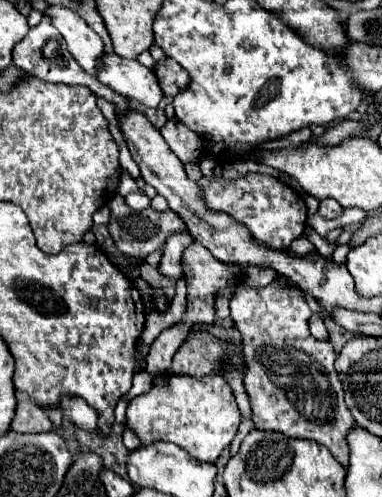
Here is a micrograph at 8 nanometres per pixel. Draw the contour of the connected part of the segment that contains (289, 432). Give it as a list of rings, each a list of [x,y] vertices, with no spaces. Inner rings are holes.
[[[276,277],[268,287],[250,287],[244,281],[236,285],[230,297],[230,311],[234,327],[242,333],[242,359],[246,365],[244,387],[252,405],[252,421],[260,431],[278,431],[286,437],[312,439],[324,447],[346,467],[348,465],[348,445],[346,433],[354,427],[354,419],[344,405],[344,391],[340,387],[338,373],[334,371],[336,353],[332,341],[320,341],[310,335],[308,321],[312,309],[306,303],[306,295],[300,287],[294,287],[284,277]]]

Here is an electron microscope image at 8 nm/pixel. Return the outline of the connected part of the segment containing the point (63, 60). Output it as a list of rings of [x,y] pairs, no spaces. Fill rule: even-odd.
[[[48,15],[42,17],[42,21],[32,27],[28,31],[28,35],[14,47],[12,51],[12,61],[16,67],[24,69],[28,75],[34,75],[38,79],[50,81],[50,83],[66,83],[66,85],[86,85],[92,89],[92,93],[96,97],[102,97],[106,101],[110,101],[118,113],[126,113],[128,111],[128,99],[124,95],[118,95],[116,91],[112,91],[110,87],[104,87],[98,79],[94,79],[92,75],[86,75],[78,63],[72,59],[72,55],[68,55],[68,49],[64,47],[64,37],[60,35],[60,31],[56,31],[56,27],[52,27],[52,19],[48,19]]]

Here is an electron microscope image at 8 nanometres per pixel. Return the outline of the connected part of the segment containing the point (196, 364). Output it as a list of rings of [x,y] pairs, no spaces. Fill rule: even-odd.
[[[190,333],[184,345],[176,351],[172,359],[172,373],[202,377],[208,373],[218,373],[222,369],[220,359],[226,355],[222,341],[210,333]]]

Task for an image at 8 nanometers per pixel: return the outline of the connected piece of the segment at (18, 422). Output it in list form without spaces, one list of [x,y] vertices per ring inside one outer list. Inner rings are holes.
[[[18,393],[18,407],[12,429],[16,429],[18,433],[50,433],[54,431],[54,425],[40,405],[36,405],[28,395]]]

